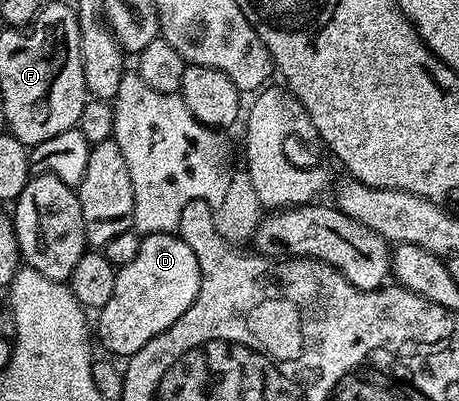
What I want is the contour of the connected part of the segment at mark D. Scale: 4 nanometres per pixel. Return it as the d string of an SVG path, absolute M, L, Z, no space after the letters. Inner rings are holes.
M177 232L145 234L140 251L136 251L136 259L118 269L112 299L108 299L108 303L104 303L97 314L97 340L99 337L103 347L115 353L110 355L128 359L140 351L144 343L168 331L168 327L172 327L172 323L176 323L176 319L180 319L180 315L192 307L200 291L201 278L200 263L196 263L192 247L188 247L188 243L184 243Z

